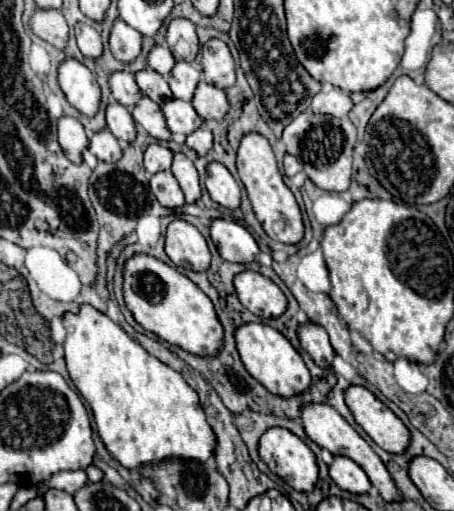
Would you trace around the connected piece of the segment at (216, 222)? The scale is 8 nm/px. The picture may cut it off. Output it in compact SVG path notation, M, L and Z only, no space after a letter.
M213 218L209 224L209 234L219 254L229 262L247 264L259 254L255 238L247 232L245 226L237 224L235 220Z

